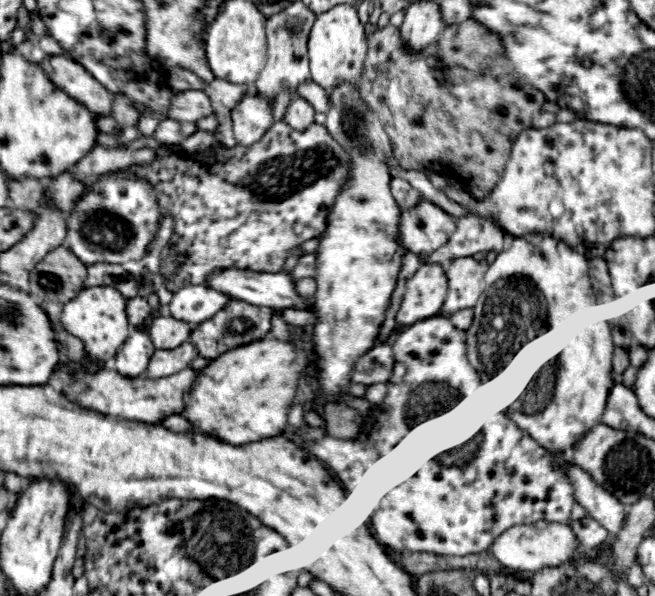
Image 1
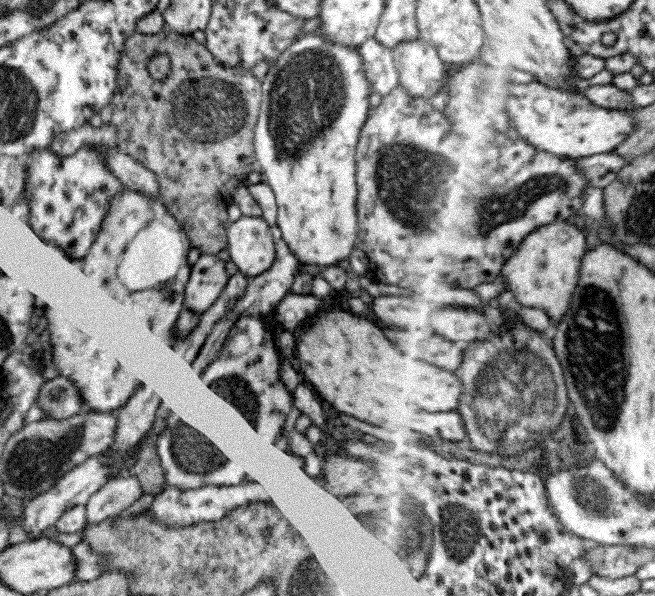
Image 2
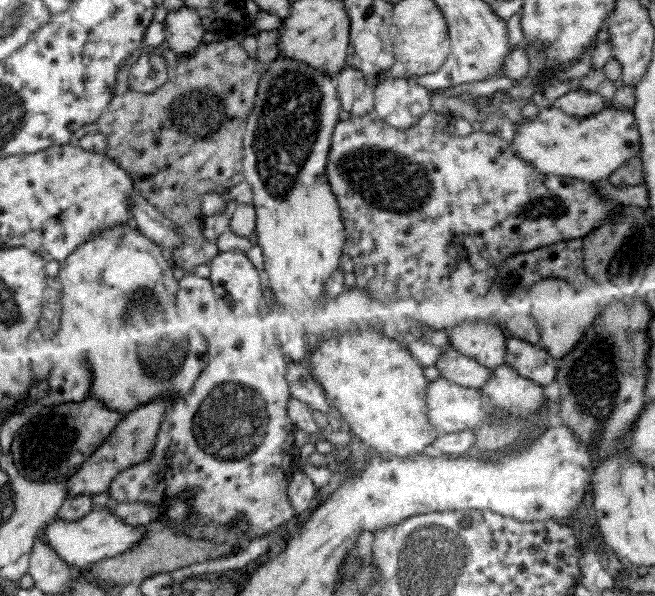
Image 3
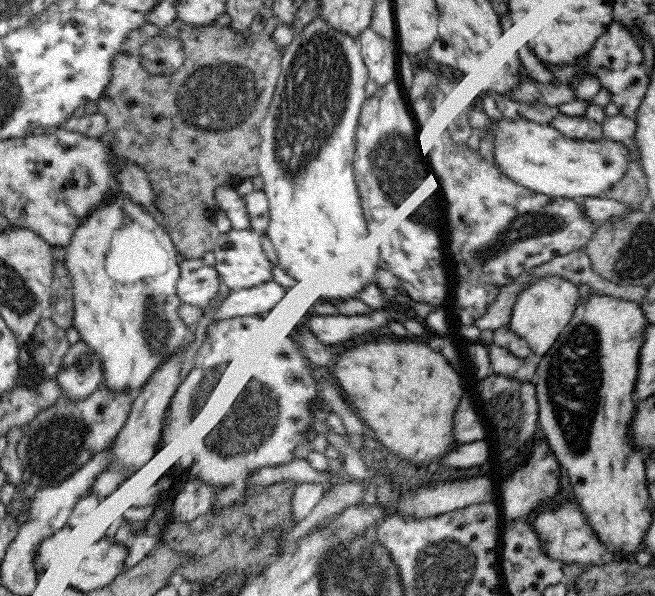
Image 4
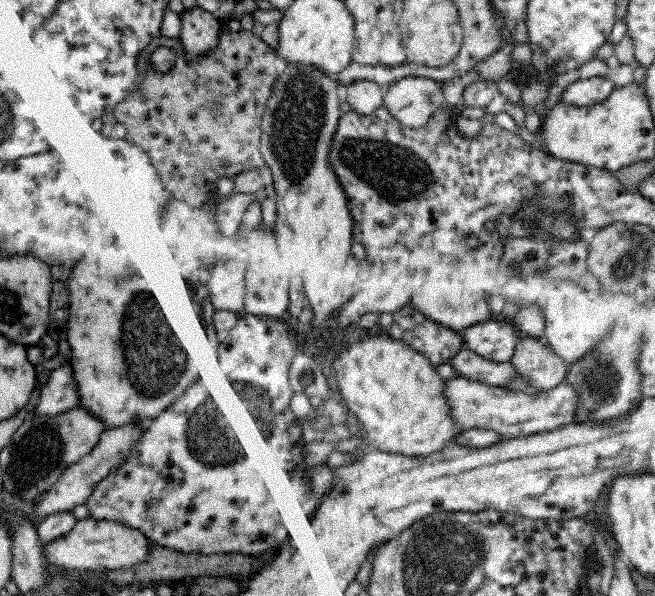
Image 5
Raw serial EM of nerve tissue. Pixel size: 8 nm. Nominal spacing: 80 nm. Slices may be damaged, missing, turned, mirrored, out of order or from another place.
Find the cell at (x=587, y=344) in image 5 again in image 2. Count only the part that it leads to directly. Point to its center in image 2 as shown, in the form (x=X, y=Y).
(x=544, y=270)

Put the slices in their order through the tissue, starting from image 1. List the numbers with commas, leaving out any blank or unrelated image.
1, 5, 3, 4, 2

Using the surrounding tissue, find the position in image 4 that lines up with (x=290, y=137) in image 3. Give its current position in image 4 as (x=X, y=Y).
(x=312, y=120)

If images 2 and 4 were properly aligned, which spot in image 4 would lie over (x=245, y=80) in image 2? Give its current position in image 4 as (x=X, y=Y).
(x=265, y=60)

